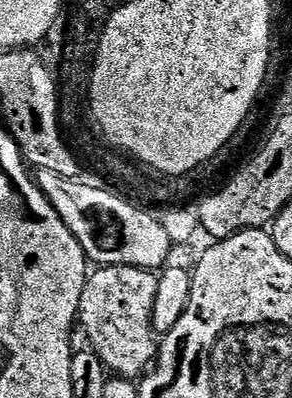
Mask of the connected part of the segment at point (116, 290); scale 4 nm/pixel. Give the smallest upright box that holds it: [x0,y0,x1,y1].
[79,266,158,379]

